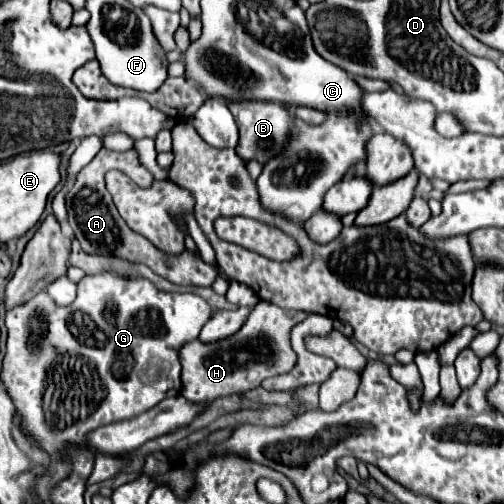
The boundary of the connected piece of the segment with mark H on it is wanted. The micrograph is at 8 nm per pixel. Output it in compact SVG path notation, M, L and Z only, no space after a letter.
M260 300L244 320L244 326L230 338L202 344L200 340L182 346L182 396L196 404L208 404L224 396L242 394L258 388L264 378L286 374L296 364L296 352L290 346L290 328L306 318L304 312L284 310L276 304Z

